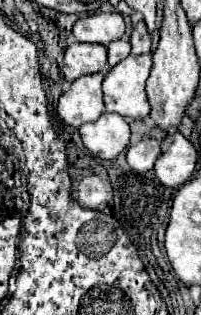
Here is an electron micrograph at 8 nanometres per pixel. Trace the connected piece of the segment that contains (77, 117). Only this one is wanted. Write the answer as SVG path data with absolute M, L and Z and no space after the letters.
M83 75L69 85L69 89L61 95L57 115L61 121L73 127L81 127L83 123L91 123L101 117L103 107L103 91L101 91L103 75Z

